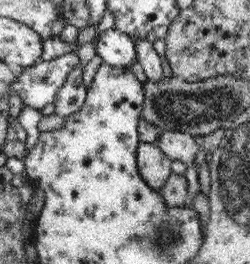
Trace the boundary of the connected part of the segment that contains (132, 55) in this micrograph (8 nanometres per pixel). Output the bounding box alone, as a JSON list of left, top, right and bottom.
[94,28,137,67]

